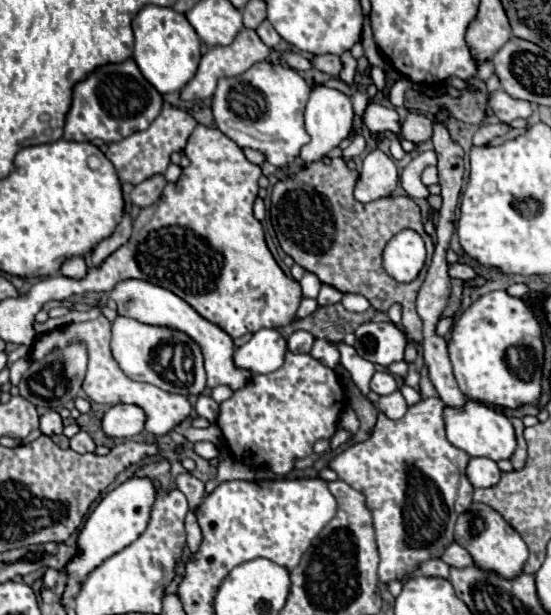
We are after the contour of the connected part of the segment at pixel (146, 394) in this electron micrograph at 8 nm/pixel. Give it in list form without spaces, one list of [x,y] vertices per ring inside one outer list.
[[[98,316],[96,320],[88,320],[88,322],[78,322],[78,324],[66,324],[62,328],[56,328],[52,332],[46,332],[42,336],[36,338],[36,342],[30,348],[30,360],[42,360],[46,354],[66,348],[74,342],[82,342],[88,350],[88,370],[86,370],[86,378],[84,378],[84,392],[90,400],[94,402],[102,402],[102,404],[134,404],[140,406],[146,414],[146,424],[144,428],[156,436],[160,434],[168,434],[180,420],[184,420],[192,406],[188,396],[184,394],[172,394],[166,390],[160,390],[152,384],[146,382],[134,382],[130,380],[118,366],[118,362],[114,362],[112,354],[110,354],[110,322],[106,316]]]

